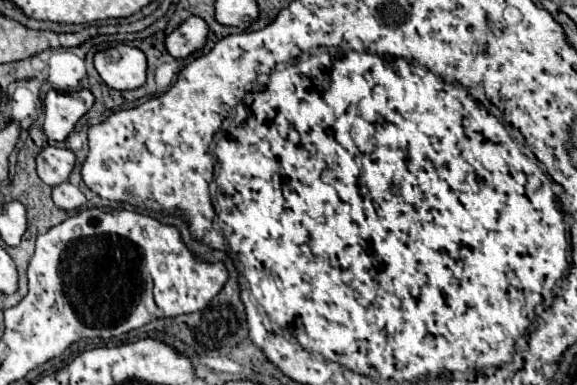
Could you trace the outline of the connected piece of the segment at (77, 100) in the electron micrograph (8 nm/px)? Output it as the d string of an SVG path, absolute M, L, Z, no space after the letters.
M50 89L44 99L44 133L52 141L64 141L78 119L92 107L94 95L88 89L60 93Z

